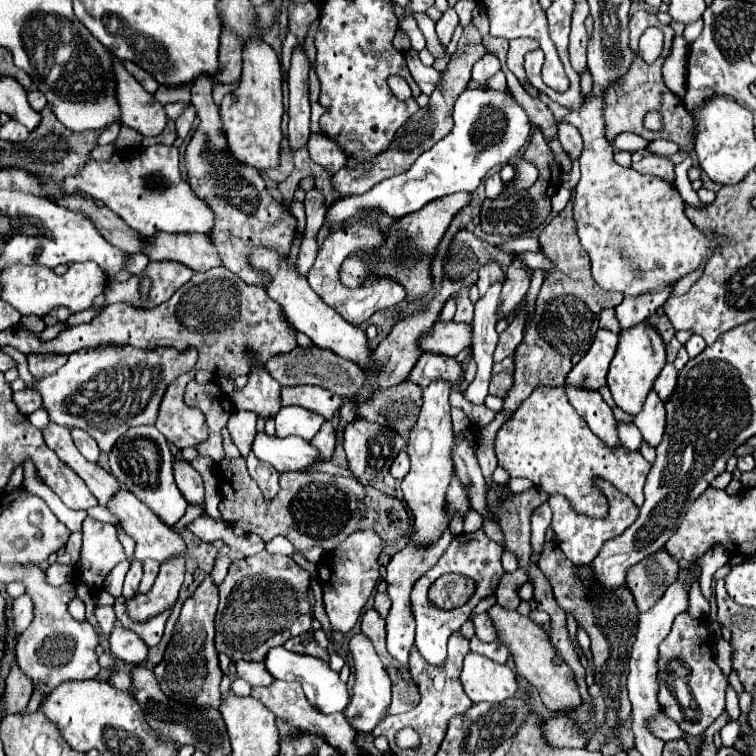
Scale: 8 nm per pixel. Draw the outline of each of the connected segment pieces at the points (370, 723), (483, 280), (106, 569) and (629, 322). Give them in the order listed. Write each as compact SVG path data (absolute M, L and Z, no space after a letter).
M363 633L351 637L349 653L351 653L353 665L355 665L355 685L353 685L351 701L349 701L347 709L343 711L343 715L357 733L371 733L375 729L375 725L387 715L387 709L391 703L391 679L379 659L379 655L375 653L371 641Z
M489 261L483 269L479 269L479 281L477 281L477 287L479 287L479 295L483 295L491 283L499 281L499 279L505 279L503 271L499 269L499 265L495 261Z
M87 517L83 521L83 547L73 581L85 585L95 595L103 589L111 569L121 561L125 561L125 551L117 539L117 527Z
M667 285L667 289L659 289L655 293L643 293L643 295L637 295L637 297L625 297L623 303L615 309L621 327L629 329L629 327L637 325L639 321L645 321L647 317L651 317L657 311L657 307L661 307L671 297L673 287L675 285Z

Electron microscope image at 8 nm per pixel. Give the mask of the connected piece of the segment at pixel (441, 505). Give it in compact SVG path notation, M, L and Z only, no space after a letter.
M433 381L423 393L423 407L419 413L417 423L411 427L407 455L411 459L411 471L401 481L403 499L409 505L413 519L415 519L415 535L411 543L415 547L427 547L435 543L443 531L447 529L447 485L455 475L455 467L451 461L451 415L449 415L449 383L447 381Z

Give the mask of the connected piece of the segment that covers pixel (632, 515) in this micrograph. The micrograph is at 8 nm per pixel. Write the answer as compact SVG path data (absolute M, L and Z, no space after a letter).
M599 481L597 483L599 489L603 489L603 493L609 499L609 513L603 519L593 519L593 517L583 517L581 513L575 513L569 505L569 501L563 495L551 495L549 499L549 507L553 511L553 521L551 527L555 531L555 541L559 545L559 549L565 553L565 557L569 561L573 561L575 565L589 565L599 549L603 547L605 541L609 541L615 535L621 535L637 517L639 517L639 507L623 493L619 493L611 483L607 481Z

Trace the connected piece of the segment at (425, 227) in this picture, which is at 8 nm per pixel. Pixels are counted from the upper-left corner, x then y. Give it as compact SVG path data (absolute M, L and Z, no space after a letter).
M455 193L455 195L441 197L437 201L431 201L423 209L397 219L395 225L391 227L391 231L385 235L383 243L387 243L387 247L381 249L379 263L377 265L369 265L369 263L359 261L359 257L351 257L351 261L347 259L343 263L343 267L341 267L341 281L343 281L343 285L357 287L361 283L361 279L363 279L365 273L375 271L381 277L389 275L389 277L397 279L405 287L405 291L407 291L407 295L411 299L425 295L433 287L431 277L429 277L429 269L431 269L431 259L435 255L435 249L437 249L439 241L443 239L443 233L445 233L447 225L451 223L453 215L461 207L465 207L469 201L471 201L469 193Z

